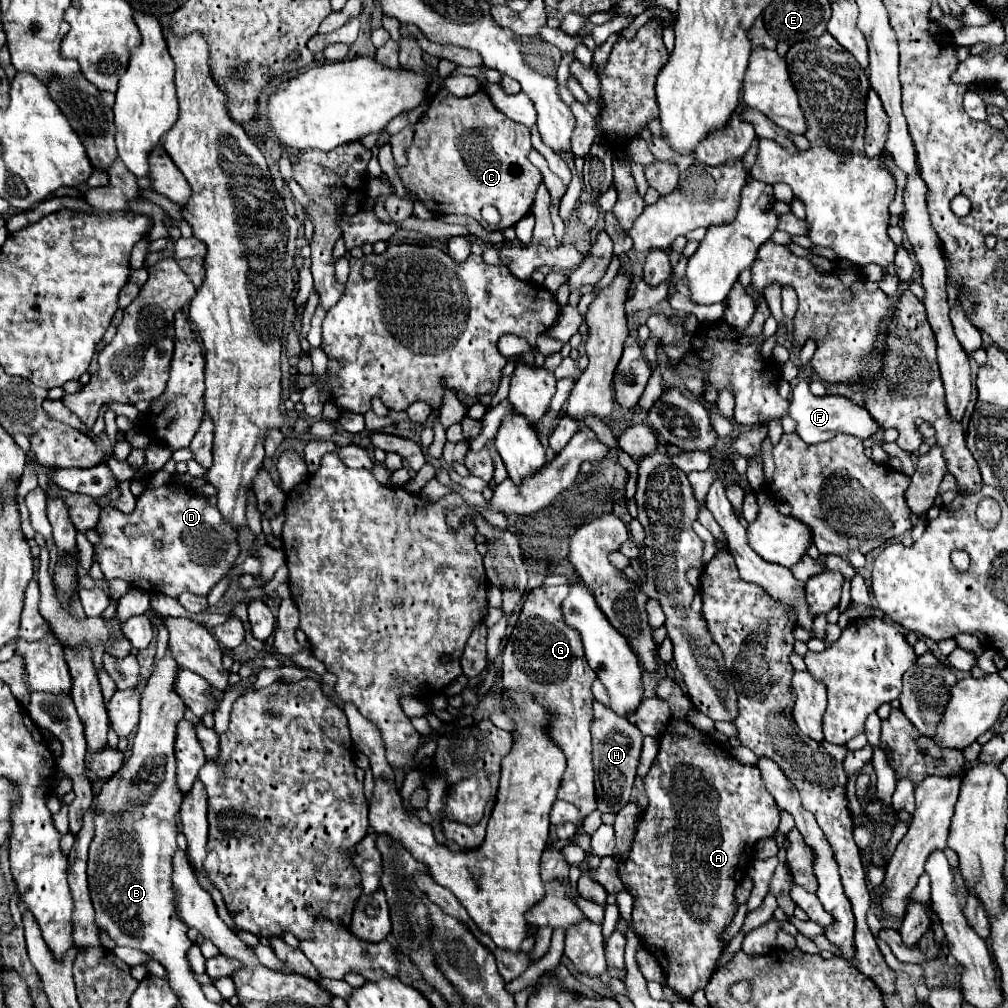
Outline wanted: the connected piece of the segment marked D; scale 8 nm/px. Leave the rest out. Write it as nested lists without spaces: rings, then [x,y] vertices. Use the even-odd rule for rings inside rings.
[[[165,483],[161,487],[147,489],[137,499],[135,511],[129,515],[105,507],[101,511],[97,533],[101,539],[93,545],[95,559],[99,561],[107,581],[119,577],[135,589],[143,589],[147,593],[157,591],[173,599],[183,591],[207,595],[229,573],[239,555],[235,529],[223,521],[217,507],[209,505],[207,497],[183,483]],[[129,523],[137,525],[137,537],[125,535],[125,527]],[[155,541],[161,541],[163,548],[156,549]]]

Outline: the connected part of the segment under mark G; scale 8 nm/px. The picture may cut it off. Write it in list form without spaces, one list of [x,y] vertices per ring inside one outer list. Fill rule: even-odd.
[[[559,585],[559,587],[535,587],[527,593],[527,597],[523,599],[521,605],[521,613],[517,619],[517,625],[513,627],[507,645],[503,649],[503,687],[515,687],[515,689],[531,689],[531,693],[535,693],[535,697],[539,697],[539,701],[543,701],[543,705],[551,711],[553,715],[553,723],[549,727],[549,735],[551,739],[563,749],[565,757],[567,757],[567,769],[563,773],[561,779],[561,787],[557,791],[557,799],[569,801],[573,803],[579,811],[581,817],[585,819],[591,811],[597,809],[597,801],[595,801],[595,787],[593,787],[593,779],[595,779],[595,771],[591,765],[591,721],[593,721],[593,693],[591,693],[591,683],[595,681],[595,671],[587,665],[585,653],[583,653],[583,643],[581,637],[575,629],[571,629],[569,625],[565,625],[563,621],[563,611],[561,611],[561,603],[567,597],[569,587],[567,585]]]

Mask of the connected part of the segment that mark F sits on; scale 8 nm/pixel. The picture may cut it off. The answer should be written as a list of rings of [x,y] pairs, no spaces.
[[[805,377],[803,381],[799,381],[797,387],[793,389],[793,399],[789,403],[789,415],[797,421],[797,433],[799,433],[799,437],[803,441],[807,441],[807,443],[823,443],[823,441],[829,441],[831,437],[835,437],[839,433],[853,435],[853,437],[865,441],[865,439],[869,439],[871,435],[875,435],[881,429],[865,407],[853,403],[851,399],[847,399],[843,395],[815,397],[809,391],[809,383],[811,383],[811,377]]]

